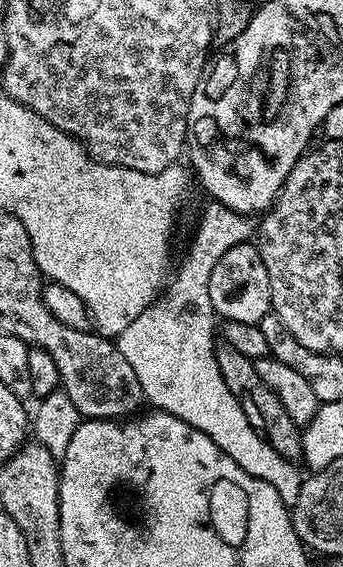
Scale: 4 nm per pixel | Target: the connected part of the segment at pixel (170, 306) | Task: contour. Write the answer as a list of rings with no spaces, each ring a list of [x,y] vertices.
[[[211,202],[208,205],[195,228],[195,237],[187,248],[187,257],[184,258],[179,273],[176,276],[174,273],[159,297],[144,312],[137,314],[137,318],[133,318],[129,326],[125,326],[117,343],[121,354],[125,354],[125,362],[133,366],[133,374],[137,374],[137,382],[141,382],[143,399],[148,405],[151,404],[152,409],[173,414],[181,418],[181,422],[201,430],[201,434],[217,442],[220,450],[229,454],[229,458],[233,458],[233,462],[237,462],[237,466],[241,466],[245,474],[253,474],[253,478],[269,482],[269,486],[277,490],[283,504],[294,506],[297,498],[301,498],[301,486],[305,479],[304,473],[299,473],[300,465],[277,454],[277,450],[268,446],[265,438],[256,434],[237,398],[229,394],[229,386],[225,386],[225,378],[221,378],[215,357],[217,317],[213,302],[209,302],[209,277],[213,274],[213,266],[217,266],[217,258],[221,258],[225,250],[233,250],[233,246],[248,243],[256,235],[257,224],[250,215],[229,210],[223,204]]]

